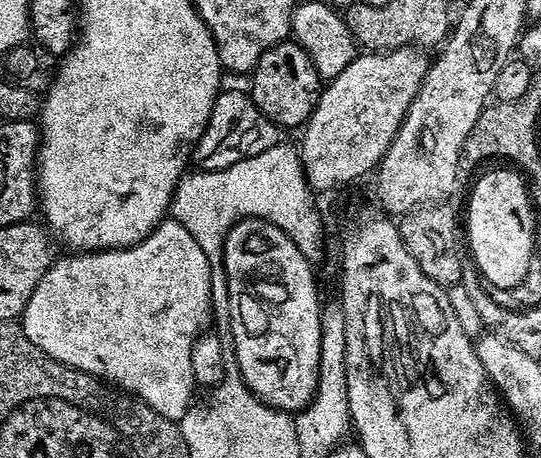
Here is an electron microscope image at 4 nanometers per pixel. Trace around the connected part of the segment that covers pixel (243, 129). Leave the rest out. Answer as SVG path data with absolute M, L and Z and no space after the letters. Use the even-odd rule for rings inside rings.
M235 89L228 93L227 90L220 92L213 103L213 111L207 120L205 131L195 145L194 168L208 173L240 164L244 159L261 155L261 151L269 151L269 147L280 144L279 133L280 126L274 125L246 92L238 93Z

